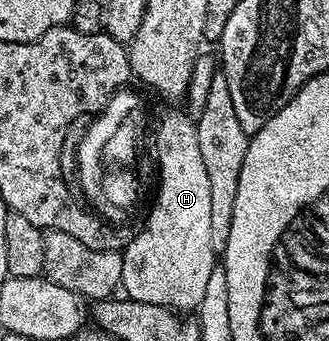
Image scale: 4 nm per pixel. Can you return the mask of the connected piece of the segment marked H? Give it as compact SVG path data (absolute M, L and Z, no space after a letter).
M171 112L159 124L159 133L155 136L155 156L159 159L159 168L157 164L159 193L155 196L155 205L152 206L151 213L148 214L147 221L143 224L143 229L128 242L127 248L125 244L122 249L123 269L121 270L121 278L123 279L121 288L130 299L149 302L162 308L170 308L179 314L187 314L183 312L189 311L190 308L191 311L198 309L201 298L205 298L205 282L209 282L209 274L213 274L213 270L217 267L217 249L213 246L213 242L209 242L209 174L205 171L205 162L201 160L201 145L197 142L197 130L195 129L196 121L192 117L190 120L186 116L188 113L183 112Z

